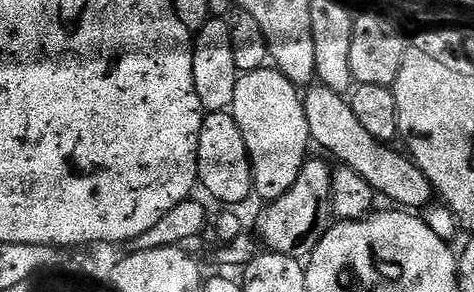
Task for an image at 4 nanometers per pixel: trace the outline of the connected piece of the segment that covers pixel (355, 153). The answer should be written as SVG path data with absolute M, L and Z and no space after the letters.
M311 86L303 96L305 118L309 122L309 134L312 141L320 144L328 157L336 156L344 168L352 168L372 187L380 197L392 200L392 205L403 210L420 210L433 200L433 189L429 178L415 165L410 156L398 147L373 138L361 127L357 114L353 114L351 101L346 95L334 92L322 86Z

